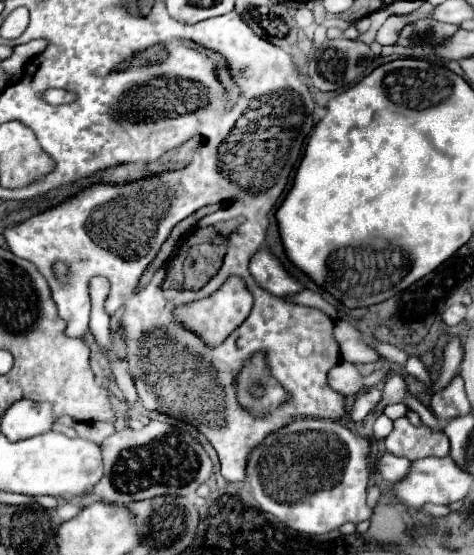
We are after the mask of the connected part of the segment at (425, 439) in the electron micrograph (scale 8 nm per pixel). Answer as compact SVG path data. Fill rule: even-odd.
M400 417L394 421L392 433L384 439L384 447L388 453L406 457L410 461L424 457L446 457L450 453L448 437L432 429L414 427L408 417Z

